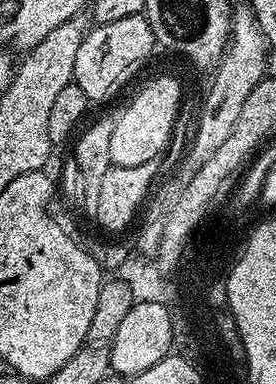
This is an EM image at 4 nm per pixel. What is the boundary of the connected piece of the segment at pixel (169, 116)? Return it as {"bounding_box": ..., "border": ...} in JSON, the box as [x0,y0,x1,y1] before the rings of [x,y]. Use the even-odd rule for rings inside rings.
{"bounding_box":[109,75,183,165],"border":[[[171,75],[151,79],[131,99],[131,104],[117,115],[113,137],[109,140],[109,157],[117,165],[145,165],[145,161],[158,158],[172,141],[175,121],[181,115],[179,98],[183,91]]]}

